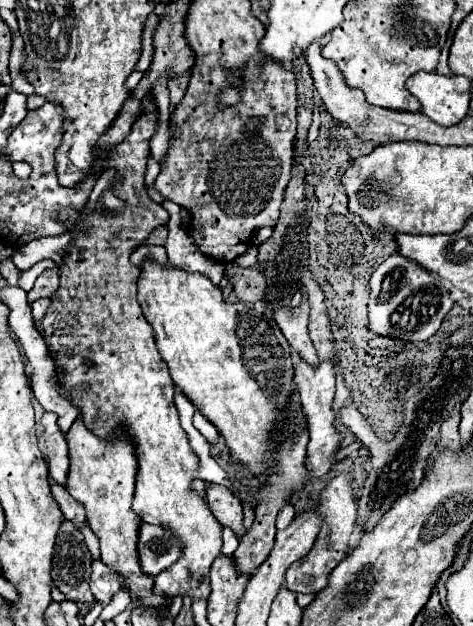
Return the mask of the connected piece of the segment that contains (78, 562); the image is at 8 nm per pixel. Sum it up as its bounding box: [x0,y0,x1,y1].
[51,520,95,608]

